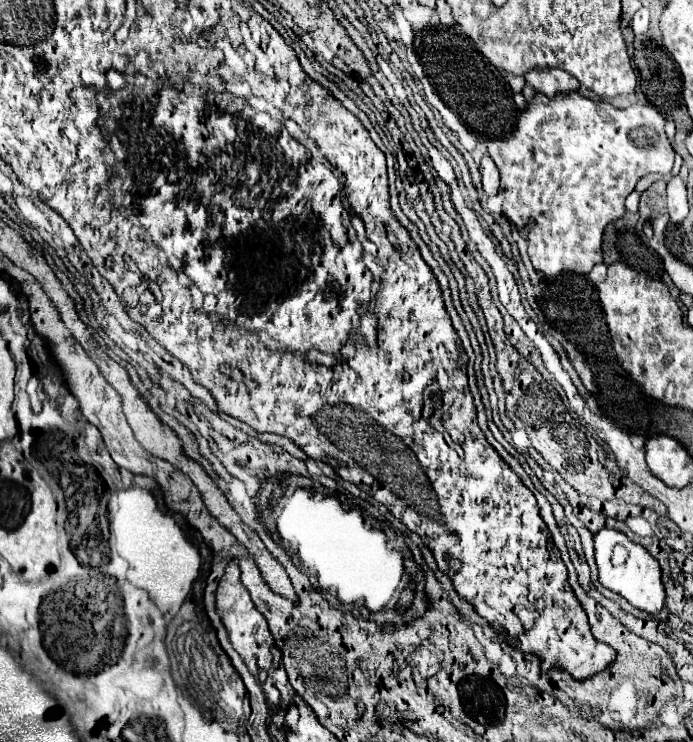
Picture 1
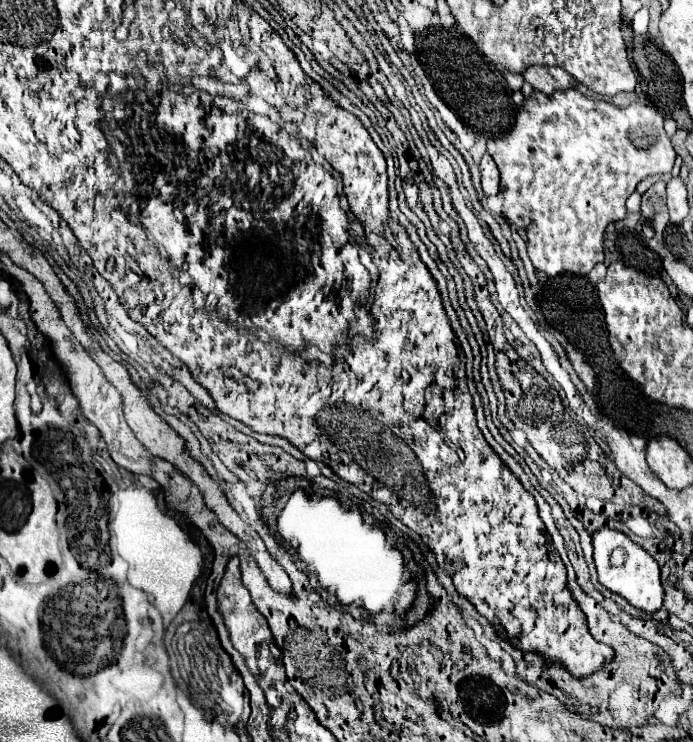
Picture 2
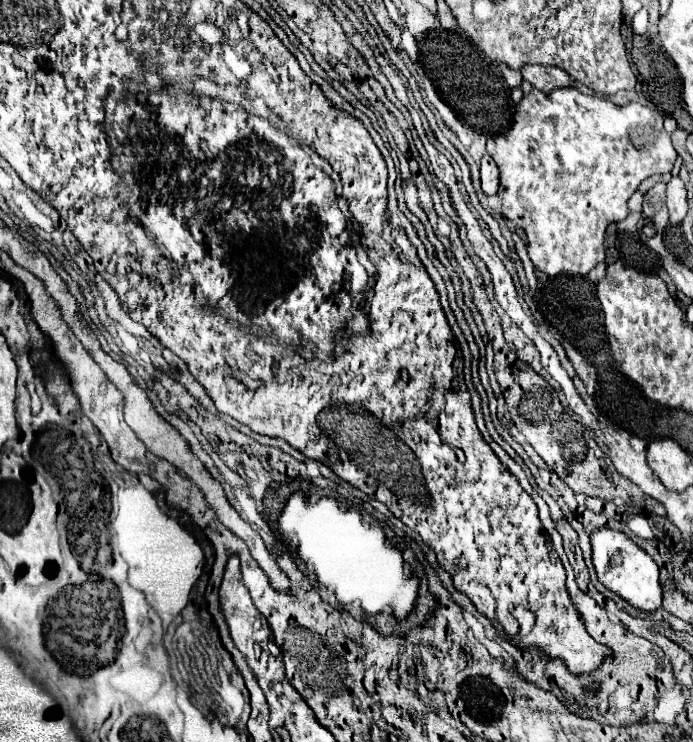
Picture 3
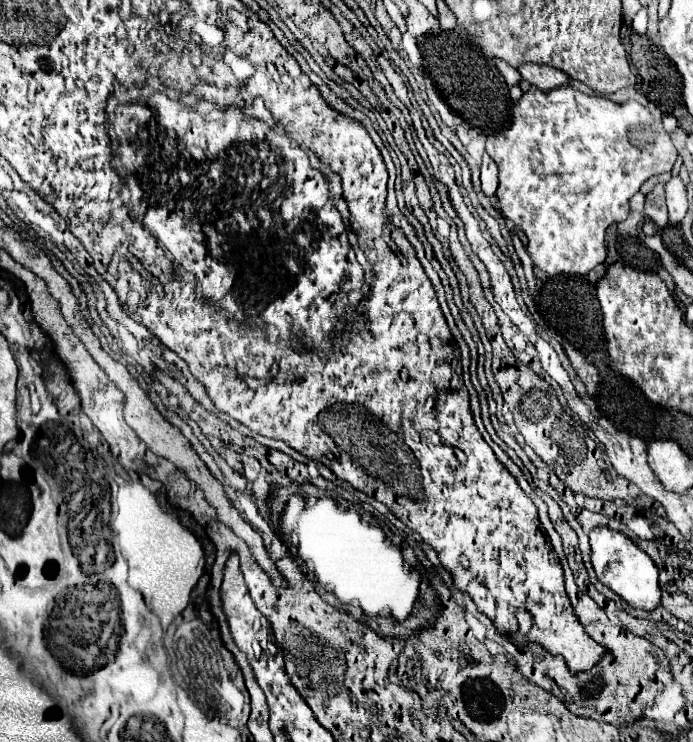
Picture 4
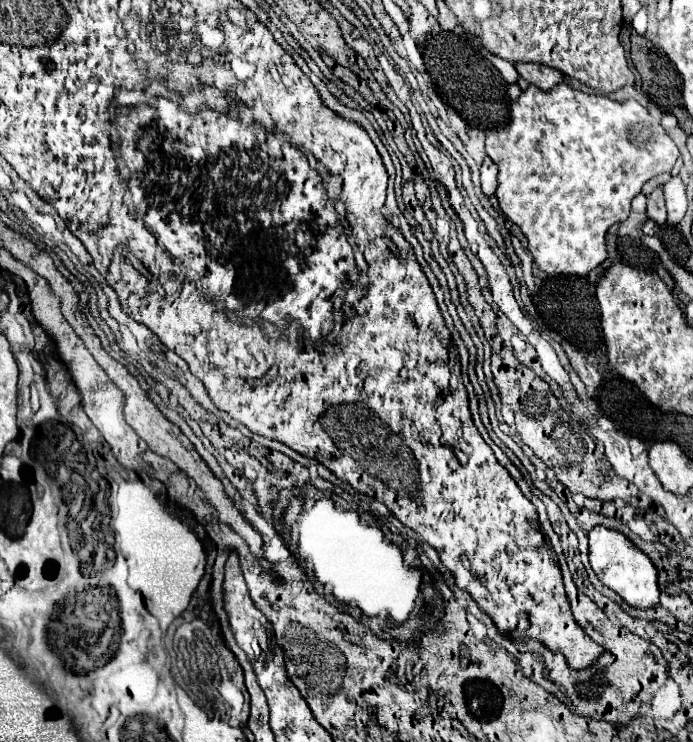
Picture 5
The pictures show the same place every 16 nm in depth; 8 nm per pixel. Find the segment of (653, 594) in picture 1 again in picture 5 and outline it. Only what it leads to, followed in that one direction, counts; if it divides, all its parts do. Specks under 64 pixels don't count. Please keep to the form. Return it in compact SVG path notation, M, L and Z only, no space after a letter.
M596 526L588 532L590 540L590 564L596 572L598 580L614 590L618 596L622 596L630 606L636 608L656 608L660 604L660 588L658 588L658 568L652 564L648 554L644 554L636 544L626 538L622 532Z

